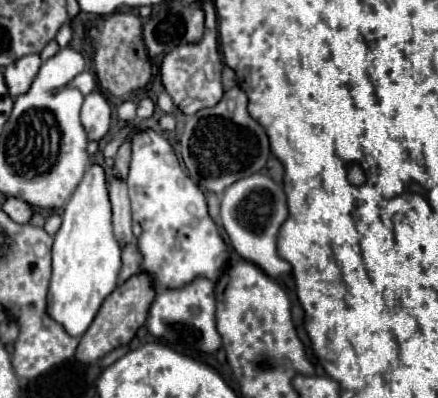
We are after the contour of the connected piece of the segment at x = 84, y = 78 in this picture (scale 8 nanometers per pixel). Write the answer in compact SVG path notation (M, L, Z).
M84 71L84 73L80 73L80 75L72 81L72 85L78 87L84 95L88 95L88 93L92 93L92 91L96 89L96 77L94 77L94 73Z

